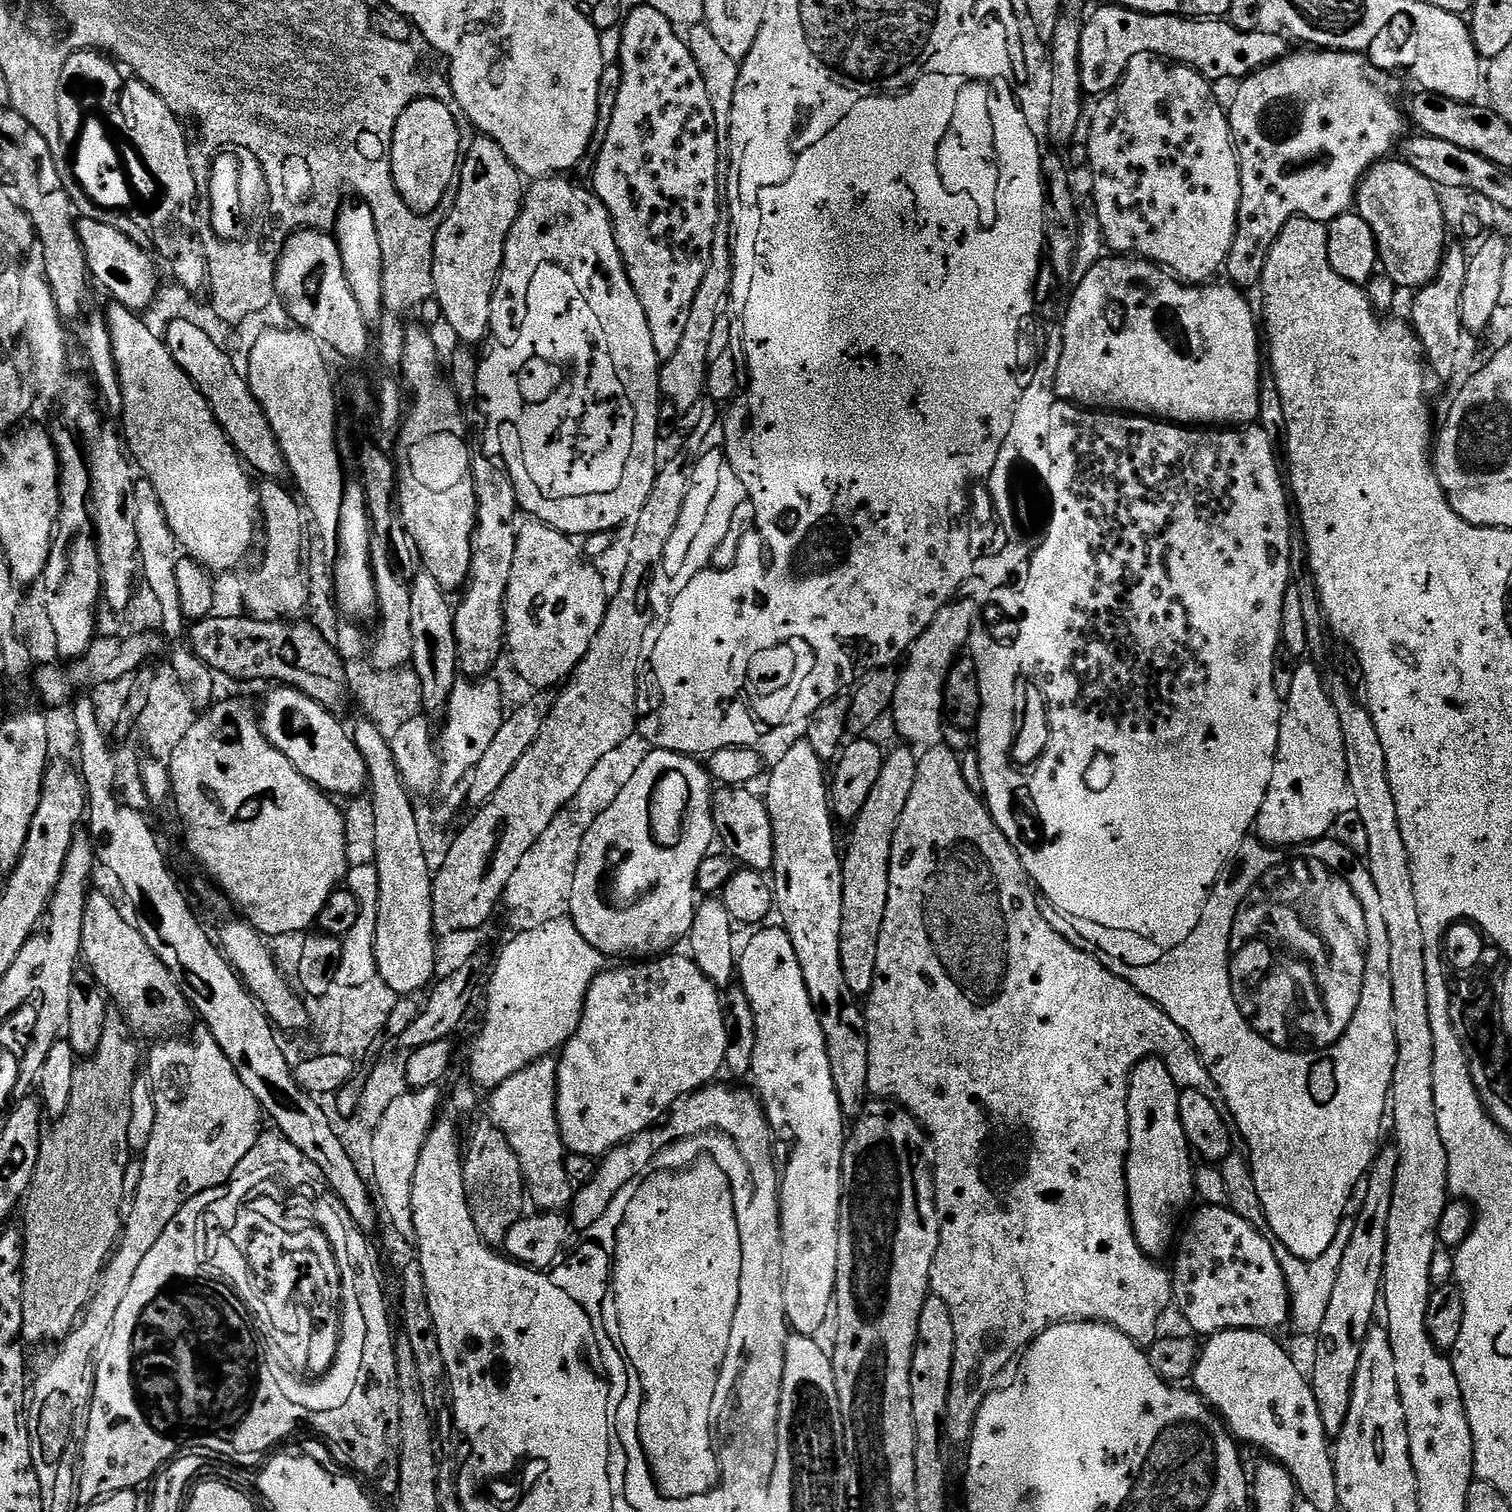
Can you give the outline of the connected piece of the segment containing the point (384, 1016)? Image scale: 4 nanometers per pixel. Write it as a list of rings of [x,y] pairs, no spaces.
[[[379,976],[358,987],[334,983],[316,1004],[320,1026],[326,1032],[321,1046],[323,1051],[344,1057],[358,1055],[367,1046],[368,1035],[374,1038],[387,1029],[388,1014],[396,1008],[399,999],[397,993]]]

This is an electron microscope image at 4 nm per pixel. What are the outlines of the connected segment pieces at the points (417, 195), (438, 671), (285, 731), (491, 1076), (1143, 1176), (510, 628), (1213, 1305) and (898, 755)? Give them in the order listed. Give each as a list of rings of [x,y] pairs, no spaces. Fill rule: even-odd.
[[[420,99],[416,100],[398,118],[392,135],[392,177],[400,197],[412,207],[414,212],[427,214],[437,211],[441,207],[444,195],[449,195],[454,181],[458,176],[458,169],[462,159],[462,144],[460,148],[460,128],[456,125],[457,113],[443,100]]]
[[[425,570],[418,571],[416,577],[410,580],[410,634],[412,635],[412,658],[410,661],[410,667],[416,672],[418,680],[421,683],[421,702],[423,704],[423,711],[427,712],[440,712],[443,713],[448,706],[448,699],[456,683],[458,682],[458,657],[456,655],[456,622],[454,619],[454,608],[450,603],[448,605],[449,597],[440,588],[438,582],[436,582],[432,574],[426,572]]]
[[[276,686],[273,692],[264,700],[264,709],[261,707],[258,712],[260,730],[276,749],[302,774],[311,784],[316,785],[325,794],[340,796],[356,796],[368,787],[368,771],[366,762],[353,742],[347,727],[336,721],[337,713],[328,711],[318,702],[312,701],[306,694],[300,693],[298,689]]]
[[[563,918],[546,922],[545,925],[538,926],[536,929],[528,929],[515,933],[514,938],[503,948],[492,972],[492,976],[486,982],[486,998],[488,1006],[486,1008],[486,1020],[482,1026],[480,1036],[475,1040],[472,1052],[470,1054],[470,1076],[475,1082],[484,1087],[485,1090],[497,1088],[506,1079],[512,1077],[516,1073],[520,1073],[526,1066],[533,1064],[538,1060],[551,1057],[553,1054],[559,1053],[567,1044],[568,1039],[572,1037],[578,1030],[580,1019],[584,1013],[584,1003],[586,1002],[586,994],[590,990],[590,986],[594,982],[594,978],[599,972],[605,971],[606,958],[594,946],[590,946],[590,942],[586,942],[586,938],[582,938],[582,934],[576,929],[571,919]]]
[[[1159,1058],[1140,1061],[1128,1077],[1131,1148],[1126,1169],[1128,1211],[1132,1214],[1132,1233],[1136,1236],[1138,1246],[1153,1258],[1160,1258],[1168,1247],[1168,1251],[1173,1247],[1177,1235],[1176,1219],[1183,1214],[1184,1207],[1192,1198],[1194,1200],[1194,1165],[1190,1149],[1183,1139],[1168,1140],[1168,1132],[1177,1131],[1180,1122],[1180,1094],[1180,1088]]]
[[[532,522],[528,528],[528,540],[524,538],[517,539],[516,553],[514,554],[514,570],[510,570],[510,586],[506,590],[506,598],[504,599],[504,626],[506,629],[506,652],[507,655],[512,655],[512,664],[516,667],[516,672],[528,684],[533,684],[533,689],[536,690],[552,690],[557,686],[563,685],[565,681],[571,677],[576,671],[576,667],[580,665],[584,655],[590,650],[590,646],[594,642],[594,638],[598,634],[599,628],[604,621],[604,615],[608,609],[608,601],[610,592],[604,589],[604,580],[591,568],[588,564],[583,564],[580,561],[580,556],[576,553],[576,548],[571,539],[565,536],[563,532],[557,532],[555,528],[548,527],[543,522]]]
[[[1204,1206],[1201,1209],[1189,1222],[1184,1237],[1183,1232],[1179,1237],[1174,1248],[1176,1261],[1170,1264],[1174,1304],[1180,1307],[1185,1322],[1203,1334],[1224,1332],[1227,1328],[1253,1328],[1255,1332],[1268,1332],[1287,1325],[1290,1320],[1288,1282],[1284,1280],[1282,1268],[1272,1250],[1273,1241],[1227,1206]]]
[[[900,746],[884,757],[884,765],[878,774],[878,782],[874,782],[874,790],[870,790],[870,798],[859,805],[860,813],[852,824],[852,837],[848,840],[848,852],[843,853],[844,889],[842,890],[842,930],[840,931],[840,961],[842,974],[846,978],[846,986],[858,998],[867,997],[874,986],[876,967],[878,966],[878,938],[882,934],[882,922],[886,918],[886,902],[890,894],[890,858],[894,834],[898,830],[898,822],[902,818],[902,810],[906,810],[906,798],[910,798],[910,790],[914,790],[916,777],[917,753],[911,747]]]

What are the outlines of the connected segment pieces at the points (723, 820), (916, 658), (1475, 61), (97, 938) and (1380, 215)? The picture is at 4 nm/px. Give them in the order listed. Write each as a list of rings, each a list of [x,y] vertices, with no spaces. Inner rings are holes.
[[[720,786],[712,793],[712,817],[716,827],[716,840],[724,843],[724,848],[737,860],[737,865],[751,868],[761,874],[771,873],[774,862],[774,830],[770,826],[770,814],[768,805],[763,799],[760,800],[754,793],[748,792],[744,786]]]
[[[957,602],[948,603],[944,609],[936,615],[934,622],[930,622],[921,636],[912,643],[911,648],[906,653],[906,661],[908,665],[904,668],[904,673],[899,673],[896,681],[896,693],[892,699],[892,707],[890,709],[890,717],[896,723],[896,728],[900,731],[901,741],[907,742],[909,745],[924,744],[920,746],[928,746],[937,739],[936,736],[940,732],[940,720],[942,724],[942,713],[944,711],[944,683],[948,677],[948,672],[952,665],[956,663],[960,652],[969,647],[970,641],[974,635],[974,627],[972,628],[972,612],[964,604],[956,604]]]
[[[1421,2],[1420,13],[1412,16],[1410,31],[1404,49],[1392,60],[1393,66],[1408,68],[1423,91],[1451,100],[1475,101],[1475,96],[1482,92],[1482,59],[1465,17]]]
[[[96,890],[89,891],[88,893],[88,901],[86,902],[86,910],[82,914],[82,946],[80,947],[82,953],[83,963],[90,969],[93,976],[96,978],[96,983],[100,985],[101,989],[110,997],[111,1003],[114,1005],[116,1003],[116,1008],[119,1015],[122,1017],[129,1033],[135,1034],[137,1037],[145,1036],[148,1039],[148,1042],[160,1042],[165,1038],[175,1037],[177,1034],[183,1033],[180,1032],[184,1027],[187,1026],[191,1020],[194,1020],[194,1013],[192,1010],[191,1004],[189,1004],[187,998],[182,994],[182,990],[178,986],[178,982],[174,979],[174,977],[170,974],[170,970],[166,970],[166,966],[161,962],[158,958],[158,954],[154,954],[154,950],[150,950],[150,946],[146,942],[146,938],[142,938],[142,934],[140,933],[139,928],[136,927],[135,923],[131,919],[128,920],[123,916],[122,913],[116,909],[116,904],[111,900],[110,897],[107,896],[104,892],[96,892]]]
[[[1388,158],[1383,162],[1375,164],[1366,175],[1363,180],[1360,181],[1360,187],[1356,189],[1356,203],[1354,205],[1355,211],[1363,218],[1364,221],[1370,226],[1370,230],[1376,236],[1376,250],[1381,261],[1384,260],[1390,267],[1396,268],[1396,272],[1391,273],[1392,281],[1396,284],[1397,289],[1404,290],[1404,288],[1412,288],[1411,290],[1419,290],[1433,280],[1436,276],[1436,271],[1440,269],[1440,263],[1444,261],[1444,253],[1446,251],[1446,245],[1448,240],[1448,220],[1444,217],[1444,204],[1440,201],[1441,193],[1438,191],[1435,184],[1430,182],[1430,178],[1422,178],[1422,174],[1418,174],[1416,170],[1410,167],[1408,164],[1400,158]]]

